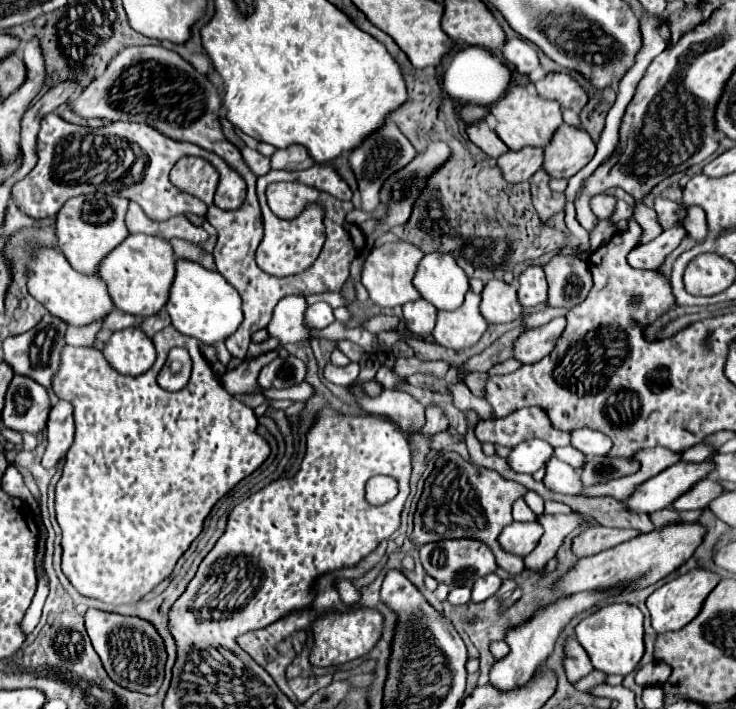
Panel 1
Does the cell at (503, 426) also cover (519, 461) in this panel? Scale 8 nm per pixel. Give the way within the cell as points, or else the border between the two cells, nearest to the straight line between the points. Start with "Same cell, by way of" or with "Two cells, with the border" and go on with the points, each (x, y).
Two cells, with the border (512, 449), (514, 447), (517, 447), (520, 443), (523, 443), (525, 440), (535, 438), (544, 440), (546, 443), (552, 445), (552, 447), (554, 448)

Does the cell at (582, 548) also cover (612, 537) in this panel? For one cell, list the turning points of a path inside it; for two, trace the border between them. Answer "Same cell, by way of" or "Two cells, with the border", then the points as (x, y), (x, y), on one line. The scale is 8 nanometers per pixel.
Same cell, by way of (597, 544)

